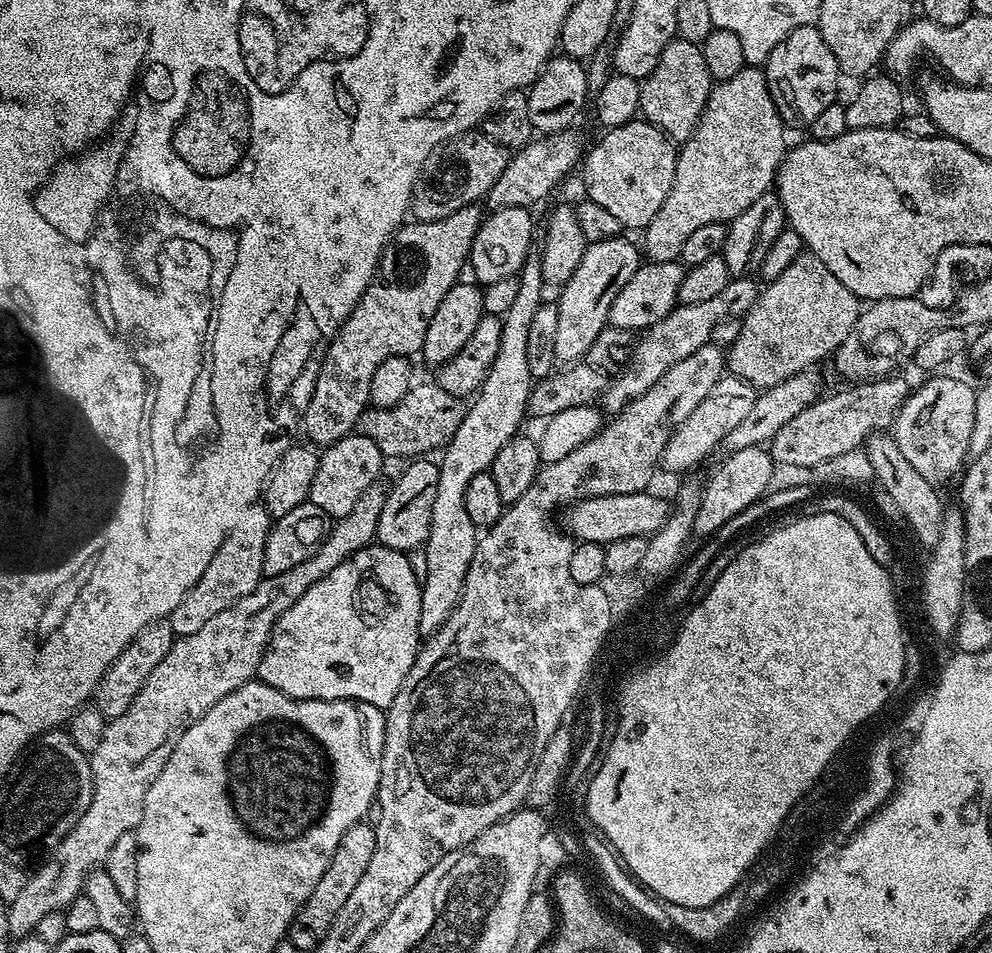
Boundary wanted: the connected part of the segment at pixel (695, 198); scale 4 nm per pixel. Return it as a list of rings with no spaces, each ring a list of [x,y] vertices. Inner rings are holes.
[[[745,66],[738,70],[738,74],[734,74],[734,78],[719,81],[702,110],[694,134],[679,145],[674,186],[670,186],[670,194],[666,194],[662,210],[654,214],[654,218],[642,232],[643,255],[651,262],[680,260],[682,246],[686,243],[686,238],[694,234],[694,230],[711,224],[728,224],[735,216],[742,214],[742,210],[746,210],[750,202],[754,202],[754,198],[762,198],[762,194],[773,187],[776,171],[784,160],[784,131],[785,122],[774,106],[774,98],[770,98],[768,83],[759,67]]]

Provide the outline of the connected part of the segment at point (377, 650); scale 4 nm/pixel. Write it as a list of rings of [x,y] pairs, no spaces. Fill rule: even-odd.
[[[383,546],[358,550],[342,566],[334,566],[322,582],[314,582],[286,614],[278,618],[256,676],[295,700],[361,700],[386,710],[394,702],[416,653],[422,644],[420,631],[420,585],[407,555]]]

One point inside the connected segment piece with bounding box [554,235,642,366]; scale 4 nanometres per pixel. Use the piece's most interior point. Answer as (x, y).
(584, 304)

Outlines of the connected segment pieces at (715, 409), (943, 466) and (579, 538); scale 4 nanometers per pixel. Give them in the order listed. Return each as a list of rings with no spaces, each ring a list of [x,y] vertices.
[[[731,374],[721,376],[714,390],[710,390],[710,394],[706,394],[706,398],[698,402],[690,418],[686,418],[686,422],[682,422],[672,431],[672,436],[664,447],[663,471],[686,472],[706,459],[715,448],[719,449],[726,434],[730,434],[734,426],[739,426],[746,419],[746,414],[754,407],[757,395],[757,389],[746,381]]]
[[[944,374],[925,379],[928,381],[909,393],[892,427],[900,453],[927,482],[935,486],[942,486],[956,471],[959,473],[967,459],[970,434],[974,430],[976,401],[976,391],[972,386],[962,380],[940,375]]]
[[[652,490],[631,492],[630,494],[606,494],[578,500],[575,504],[563,509],[563,531],[572,537],[573,541],[585,544],[609,544],[618,542],[618,538],[634,538],[635,536],[653,536],[656,531],[668,521],[670,511],[669,501],[655,496]]]

